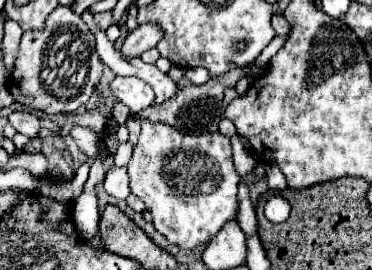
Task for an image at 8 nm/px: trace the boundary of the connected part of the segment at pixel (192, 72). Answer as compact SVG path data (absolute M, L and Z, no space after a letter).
M188 68L186 76L192 84L206 84L210 80L210 74L206 68Z

